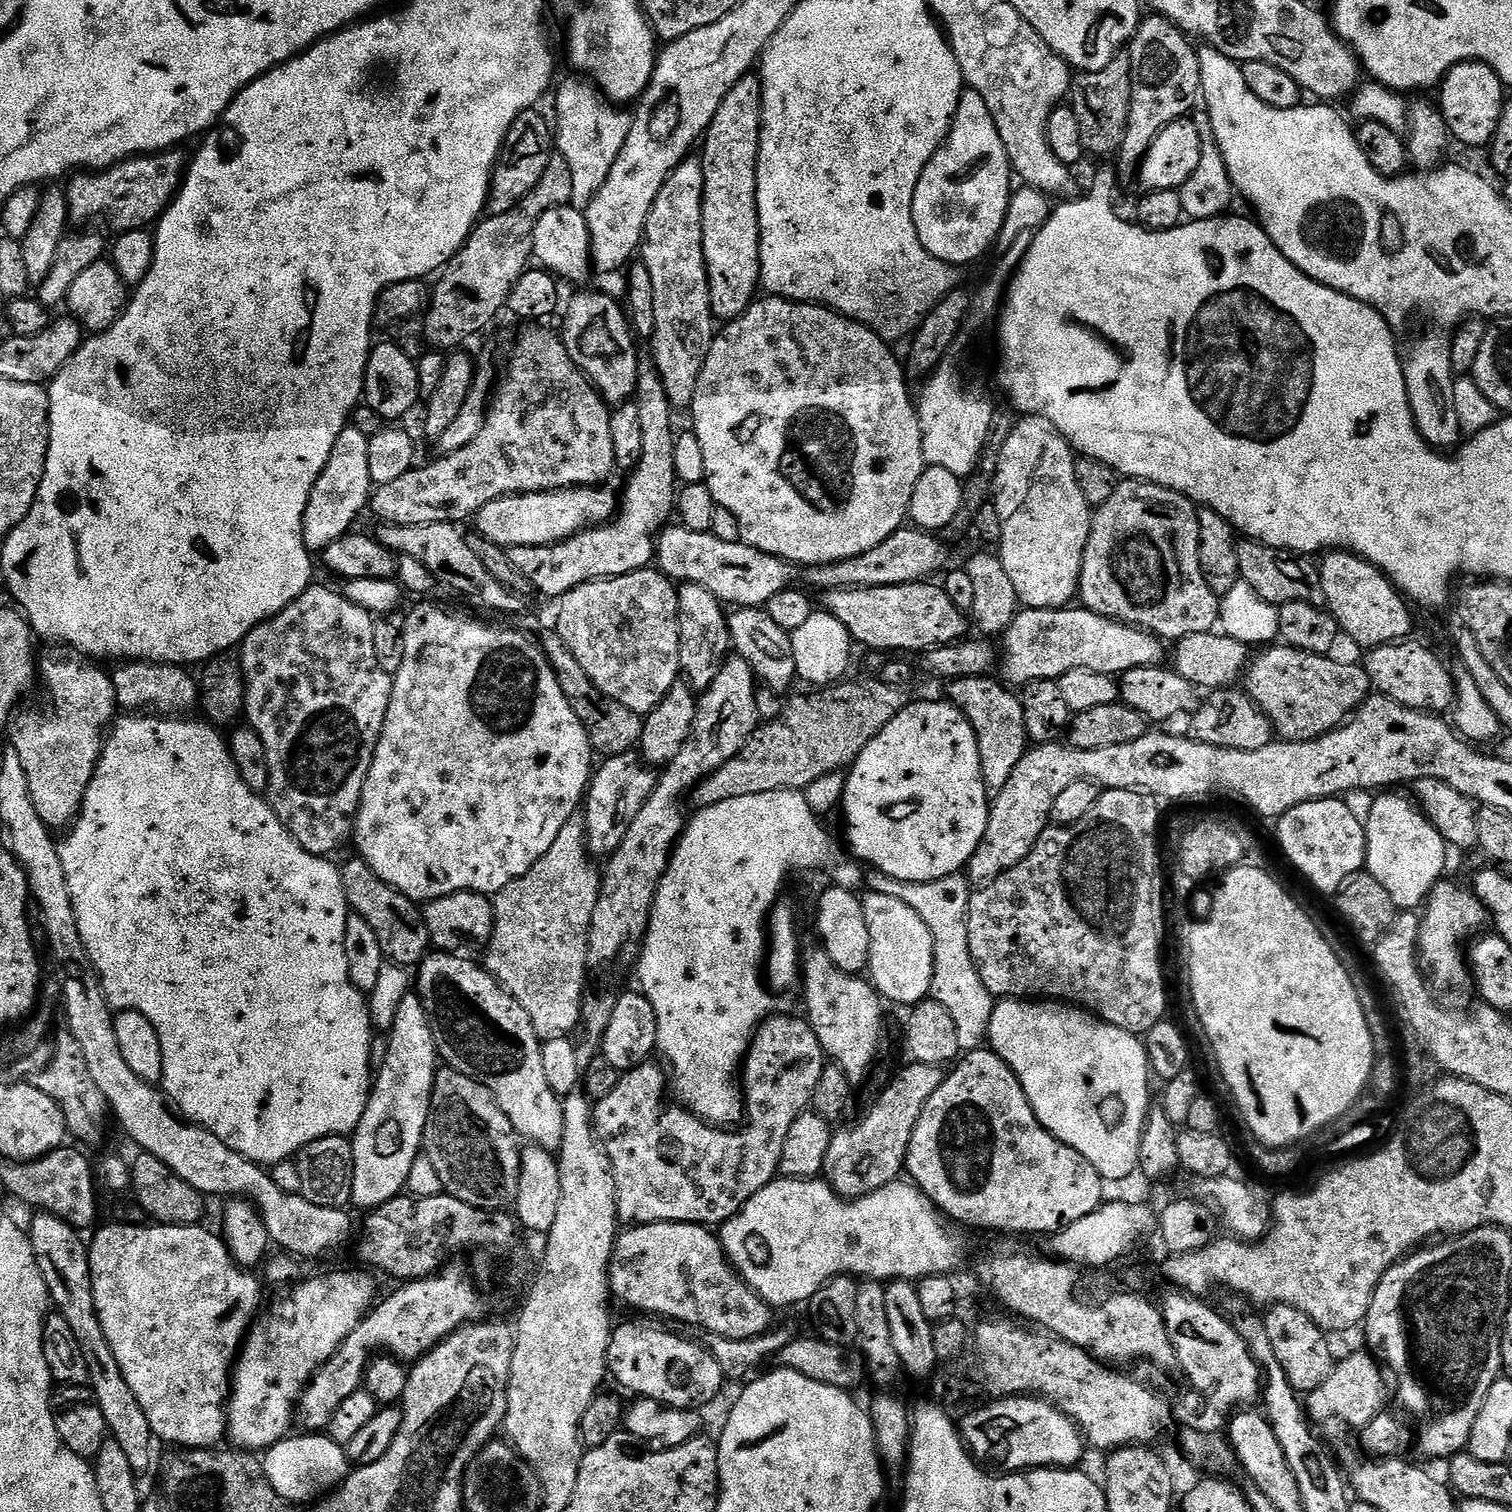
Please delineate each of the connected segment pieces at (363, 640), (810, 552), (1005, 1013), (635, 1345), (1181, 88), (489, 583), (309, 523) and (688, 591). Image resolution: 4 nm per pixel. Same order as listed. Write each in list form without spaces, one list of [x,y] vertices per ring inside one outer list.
[[[316,582],[307,588],[301,596],[294,598],[294,602],[290,602],[290,606],[283,608],[277,616],[272,616],[266,622],[252,628],[238,652],[240,665],[244,668],[244,716],[250,727],[258,734],[258,738],[262,738],[262,746],[266,746],[266,762],[270,762],[270,786],[266,793],[266,799],[286,826],[288,833],[306,851],[315,856],[331,857],[333,855],[331,852],[338,851],[340,844],[346,843],[347,840],[349,843],[354,832],[362,786],[366,782],[366,774],[372,765],[374,750],[378,746],[386,722],[386,710],[390,706],[394,676],[391,671],[387,672],[380,665],[381,653],[374,646],[375,624],[373,613],[348,599],[343,591],[335,592],[334,589],[323,588],[319,582]]]
[[[765,295],[753,300],[738,320],[729,320],[721,328],[724,329],[715,333],[706,362],[698,374],[698,386],[694,390],[690,409],[691,427],[706,458],[706,483],[710,494],[719,507],[730,510],[738,519],[741,543],[762,553],[782,557],[788,563],[815,566],[866,554],[866,550],[886,542],[890,534],[905,527],[909,519],[910,498],[914,498],[914,486],[918,486],[918,478],[922,478],[926,467],[922,450],[924,430],[920,426],[917,405],[914,400],[912,404],[912,396],[908,393],[910,380],[905,365],[901,357],[899,360],[888,349],[891,348],[889,341],[871,332],[860,321],[833,312],[823,304],[786,300],[783,296]]]
[[[1001,999],[992,1010],[987,1043],[992,1051],[997,1052],[1014,1070],[1014,1074],[1018,1078],[1018,1082],[1034,1110],[1036,1121],[1047,1132],[1052,1132],[1054,1138],[1058,1138],[1066,1146],[1078,1150],[1078,1154],[1082,1154],[1082,1158],[1086,1158],[1086,1162],[1090,1162],[1090,1166],[1094,1166],[1094,1170],[1098,1170],[1098,1174],[1103,1176],[1105,1181],[1124,1180],[1131,1172],[1135,1173],[1139,1169],[1142,1134],[1144,1133],[1145,1126],[1148,1124],[1148,1114],[1150,1111],[1150,1103],[1148,1104],[1148,1076],[1150,1077],[1148,1052],[1144,1048],[1143,1039],[1139,1035],[1122,1030],[1113,1024],[1106,1024],[1100,1017],[1093,1016],[1091,1012],[1071,1004],[1050,1000],[1033,1002],[1030,1000]]]
[[[617,1323],[613,1327],[608,1343],[608,1372],[622,1387],[637,1392],[637,1397],[685,1410],[696,1410],[701,1407],[699,1404],[710,1403],[726,1385],[722,1366],[714,1362],[703,1343],[695,1344],[684,1336],[648,1324]]]
[[[1148,14],[1145,15],[1143,19],[1141,19],[1138,30],[1132,39],[1132,43],[1127,45],[1126,55],[1132,62],[1132,101],[1130,102],[1130,118],[1128,119],[1128,125],[1126,126],[1126,138],[1122,138],[1122,146],[1120,147],[1118,153],[1118,161],[1120,160],[1120,164],[1118,163],[1118,176],[1121,181],[1135,181],[1137,179],[1138,173],[1140,171],[1140,162],[1144,159],[1144,155],[1146,155],[1146,153],[1148,153],[1150,150],[1150,146],[1154,142],[1154,138],[1158,138],[1158,134],[1162,134],[1162,130],[1170,122],[1174,122],[1175,120],[1187,117],[1189,113],[1191,113],[1188,111],[1190,111],[1191,108],[1195,106],[1195,104],[1198,104],[1198,101],[1201,99],[1202,93],[1200,90],[1200,53],[1195,47],[1192,49],[1191,43],[1193,44],[1193,41],[1189,39],[1185,33],[1181,32],[1180,29],[1177,28],[1171,20],[1168,20],[1165,16],[1159,14]]]
[[[430,522],[418,526],[394,526],[381,523],[379,527],[380,529],[374,532],[375,539],[397,557],[418,558],[422,566],[432,571],[437,585],[445,584],[446,587],[453,588],[454,591],[461,592],[462,595],[469,596],[480,604],[485,604],[492,612],[520,614],[525,611],[525,597],[519,592],[512,592],[506,586],[502,586],[502,582],[498,582],[498,578],[494,578],[490,570],[482,566],[480,559],[474,555],[474,550],[470,550],[468,536],[460,533],[461,529],[457,525],[446,522]]]
[[[351,426],[338,434],[338,442],[334,442],[334,450],[318,482],[314,482],[314,490],[310,490],[310,502],[306,502],[302,538],[309,553],[323,553],[330,542],[338,542],[338,538],[349,535],[353,531],[352,523],[369,507],[374,485],[370,478],[368,438],[362,430]]]
[[[685,583],[679,585],[678,646],[680,647],[680,670],[683,679],[693,689],[708,688],[730,655],[732,636],[728,633],[725,605],[714,594],[710,594],[706,586]]]

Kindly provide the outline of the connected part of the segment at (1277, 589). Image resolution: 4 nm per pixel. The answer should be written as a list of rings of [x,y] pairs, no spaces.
[[[1241,539],[1238,543],[1238,570],[1241,581],[1250,586],[1266,602],[1289,604],[1290,602],[1306,602],[1307,604],[1325,603],[1320,581],[1320,569],[1315,563],[1311,564],[1309,557],[1304,554],[1287,552],[1284,548],[1271,548],[1258,540]]]

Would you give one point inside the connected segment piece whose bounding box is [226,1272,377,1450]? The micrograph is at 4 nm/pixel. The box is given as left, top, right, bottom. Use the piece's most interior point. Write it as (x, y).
(277, 1360)

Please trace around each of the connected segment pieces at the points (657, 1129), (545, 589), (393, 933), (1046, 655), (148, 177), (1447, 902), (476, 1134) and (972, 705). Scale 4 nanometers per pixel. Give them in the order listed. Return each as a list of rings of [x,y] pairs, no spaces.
[[[773,1014],[757,1024],[744,1056],[742,1095],[746,1105],[746,1123],[739,1130],[725,1130],[709,1124],[679,1103],[667,1104],[664,1101],[666,1072],[656,1062],[639,1064],[623,1073],[614,1090],[610,1090],[606,1098],[595,1101],[592,1126],[612,1167],[612,1177],[616,1183],[616,1214],[621,1225],[670,1222],[719,1226],[738,1214],[742,1206],[758,1194],[758,1190],[777,1179],[786,1134],[790,1126],[794,1126],[794,1118],[809,1111],[814,1086],[818,1086],[818,1078],[822,1078],[826,1063],[818,1034],[814,1034],[807,1019],[780,1015]]]
[[[651,355],[640,356],[640,369],[636,375],[636,394],[634,397],[638,411],[642,418],[642,458],[638,466],[627,473],[624,484],[624,496],[619,497],[618,511],[607,524],[598,524],[594,528],[585,528],[583,532],[575,532],[570,538],[560,540],[556,544],[546,546],[518,546],[507,549],[510,566],[530,582],[530,586],[537,593],[544,596],[559,598],[583,584],[592,580],[613,580],[615,576],[625,576],[631,572],[642,572],[653,563],[656,554],[656,541],[664,531],[668,520],[673,519],[676,512],[676,498],[678,495],[678,481],[674,470],[674,442],[677,433],[672,432],[672,415],[674,409],[666,398],[666,388],[662,386],[662,378],[658,374],[656,364]]]
[[[353,858],[346,861],[340,868],[340,877],[349,909],[355,915],[366,918],[370,930],[374,930],[378,938],[378,946],[382,946],[385,957],[391,963],[401,966],[419,965],[428,955],[432,944],[421,905],[406,894],[394,890],[394,886],[382,882],[382,878],[378,878],[378,874],[370,870],[365,860]]]
[[[1083,606],[1024,608],[1017,611],[1008,629],[1003,632],[1000,642],[999,675],[1009,685],[1016,684],[1012,686],[1023,686],[1031,680],[1059,680],[1062,674],[1070,670],[1090,670],[1094,674],[1119,678],[1135,668],[1155,668],[1163,665],[1166,660],[1166,644],[1161,637],[1154,636],[1143,628],[1133,628],[1131,624],[1120,624],[1116,620],[1099,616]]]
[[[180,150],[137,156],[113,168],[81,171],[66,184],[69,221],[73,225],[84,226],[87,220],[96,220],[101,216],[116,234],[147,229],[159,221],[165,208],[176,197],[185,171],[186,156],[184,160]]]
[[[1448,879],[1437,880],[1423,905],[1418,959],[1423,971],[1433,981],[1436,979],[1440,984],[1449,984],[1452,988],[1460,988],[1464,983],[1467,985],[1470,980],[1464,949],[1466,941],[1475,937],[1481,931],[1479,928],[1484,923],[1486,925],[1489,923],[1490,917],[1484,911],[1484,903],[1478,899],[1471,887],[1464,885],[1463,888],[1462,885],[1455,884],[1454,881]]]
[[[447,1066],[441,1067],[436,1074],[432,1091],[432,1113],[426,1118],[424,1131],[423,1159],[438,1170],[440,1187],[445,1193],[470,1206],[489,1210],[504,1210],[515,1201],[520,1173],[521,1141],[512,1128],[510,1118],[502,1114],[494,1094],[486,1090],[477,1080],[471,1080],[461,1072],[455,1072]]]
[[[991,675],[962,676],[947,685],[946,696],[968,719],[976,732],[982,778],[987,785],[989,797],[995,798],[1000,788],[1006,786],[1006,782],[1010,782],[1010,774],[1014,774],[1014,766],[1022,762],[1024,753],[1030,747],[1030,741],[1026,734],[1026,722],[1022,718],[1019,695],[1005,687],[999,679],[992,679]]]

